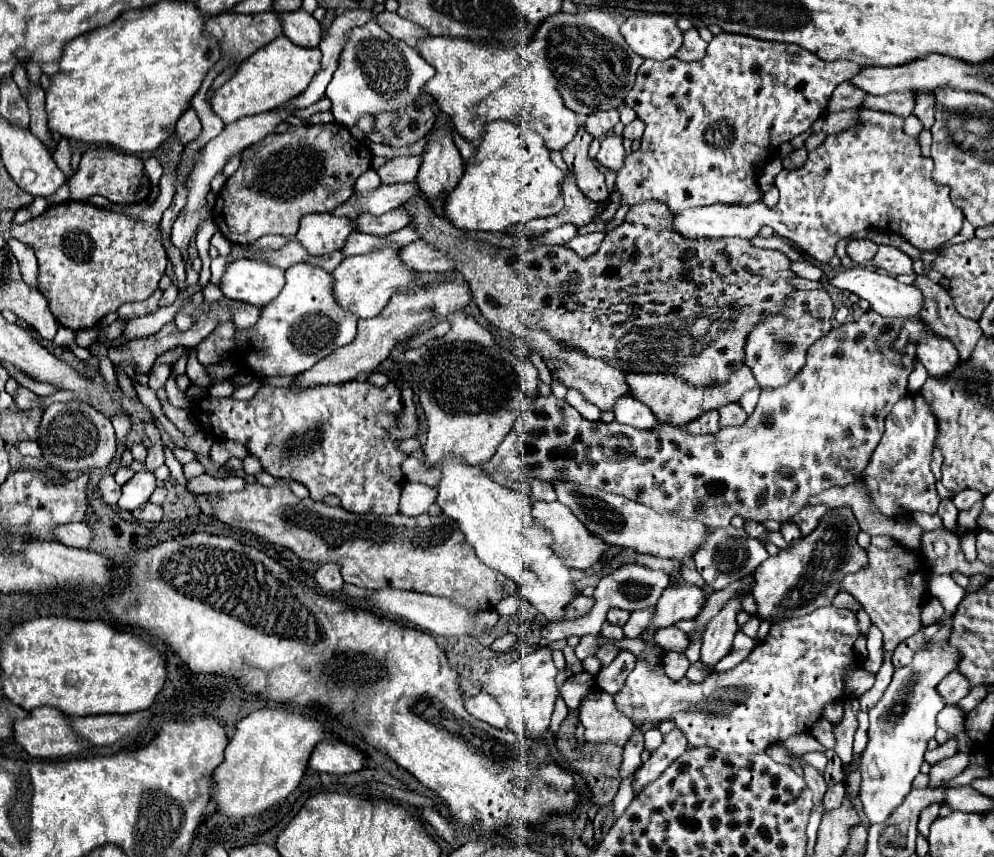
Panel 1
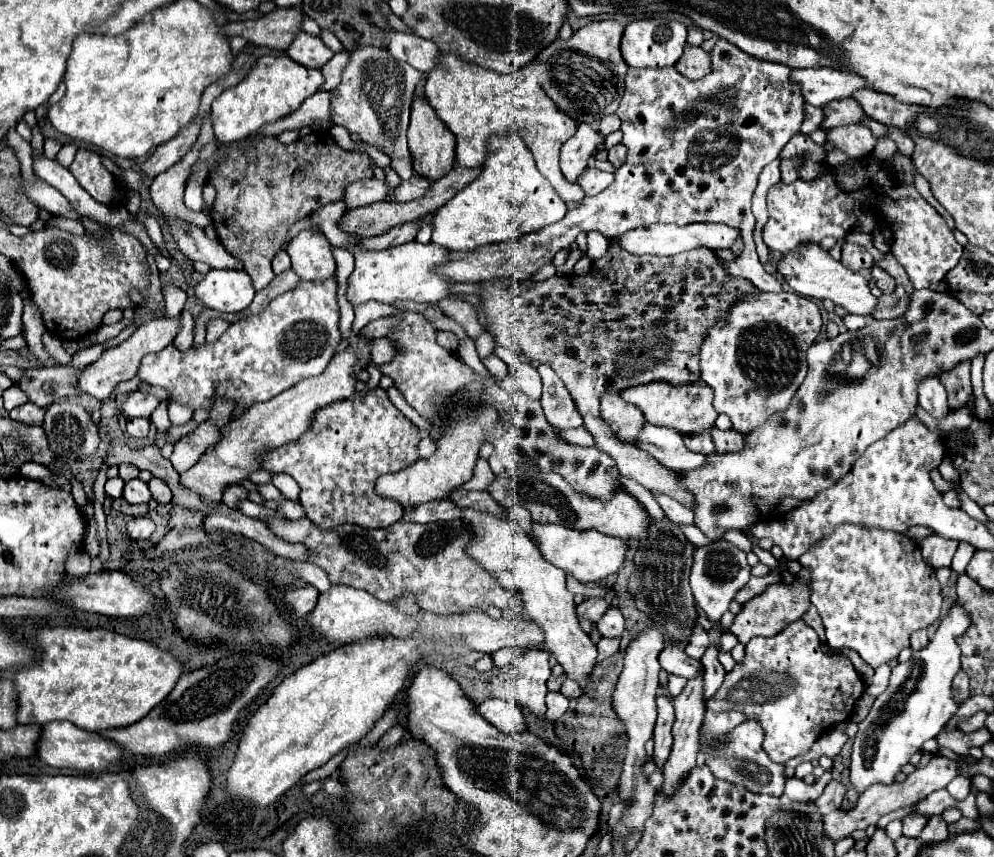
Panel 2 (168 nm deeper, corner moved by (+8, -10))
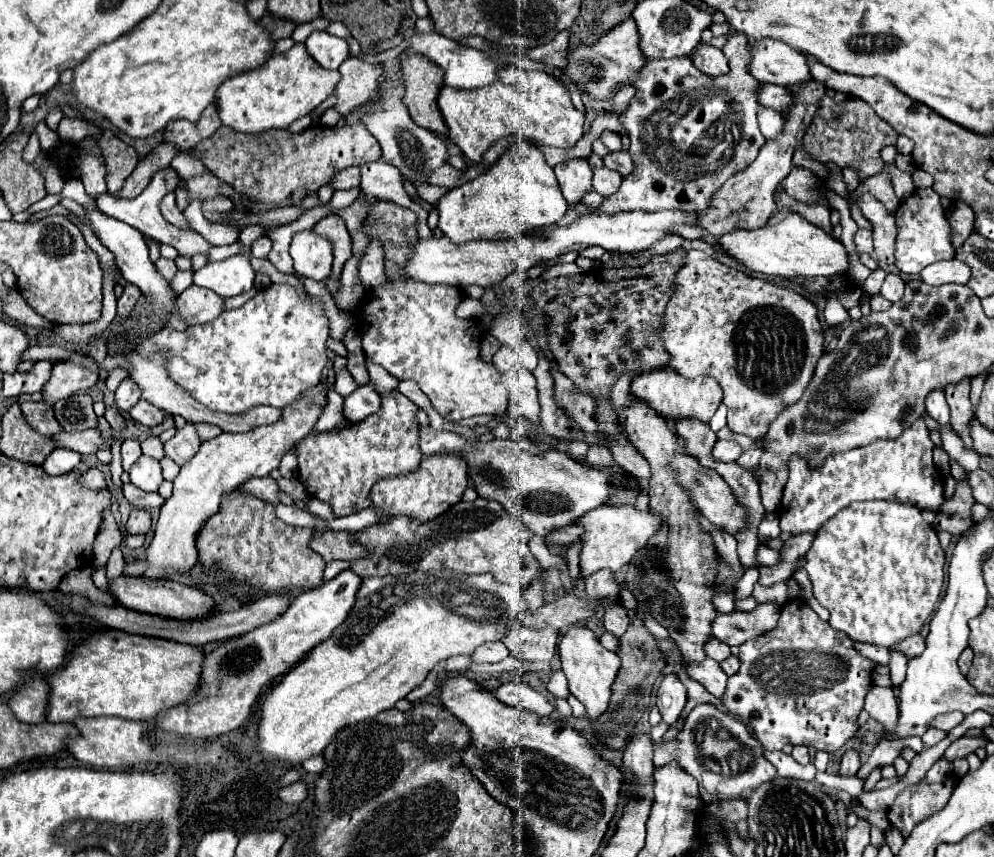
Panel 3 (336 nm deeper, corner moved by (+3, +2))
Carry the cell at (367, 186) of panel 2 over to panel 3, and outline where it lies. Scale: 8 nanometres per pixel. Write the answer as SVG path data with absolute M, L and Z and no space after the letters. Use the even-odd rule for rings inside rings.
M346 168L338 174L334 174L330 180L330 186L334 190L350 190L354 186L360 186L360 170L358 168Z

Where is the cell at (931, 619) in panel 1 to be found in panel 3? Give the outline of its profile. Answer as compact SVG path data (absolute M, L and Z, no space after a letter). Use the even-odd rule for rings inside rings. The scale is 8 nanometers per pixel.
M914 634L914 636L910 636L910 638L904 638L904 640L896 642L896 644L892 646L892 650L902 652L906 658L916 658L916 656L920 656L922 650L924 650L924 638L922 638L920 634Z

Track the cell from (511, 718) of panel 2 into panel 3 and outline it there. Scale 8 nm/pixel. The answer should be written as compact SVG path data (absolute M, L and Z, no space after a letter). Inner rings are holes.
M524 682L502 684L496 690L496 698L500 702L504 702L504 704L510 704L510 706L516 706L516 708L524 708L524 710L536 712L540 716L550 716L556 710L554 704L546 696L542 696L540 692L536 692L534 688L530 688Z

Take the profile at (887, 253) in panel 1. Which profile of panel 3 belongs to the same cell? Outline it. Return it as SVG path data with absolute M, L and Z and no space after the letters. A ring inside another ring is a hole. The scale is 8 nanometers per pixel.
M888 274L880 288L880 296L884 296L888 302L898 302L902 294L904 294L904 280L898 274Z

